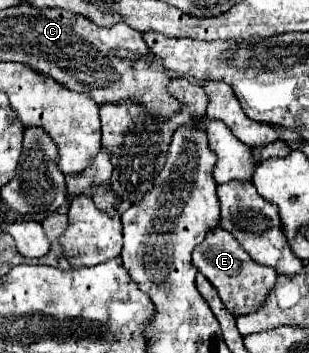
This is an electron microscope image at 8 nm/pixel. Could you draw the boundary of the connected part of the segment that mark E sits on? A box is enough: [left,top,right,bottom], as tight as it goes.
[192,229,276,317]

